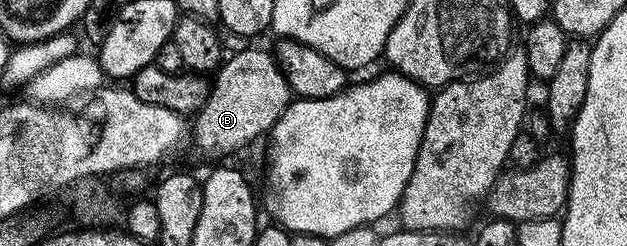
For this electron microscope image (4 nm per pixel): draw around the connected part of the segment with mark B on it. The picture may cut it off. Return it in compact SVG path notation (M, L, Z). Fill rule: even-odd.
M240 50L223 59L219 70L215 71L214 81L208 91L206 104L195 115L196 127L191 127L190 134L196 137L196 146L204 154L228 154L231 150L240 150L251 144L255 138L269 133L276 121L286 112L289 102L293 101L292 89L286 76L280 71L280 63L271 53L264 50Z

